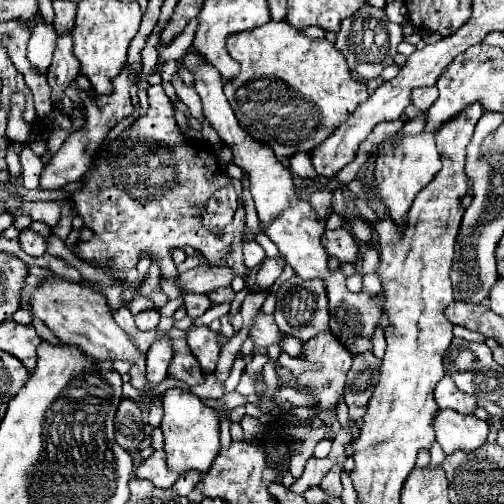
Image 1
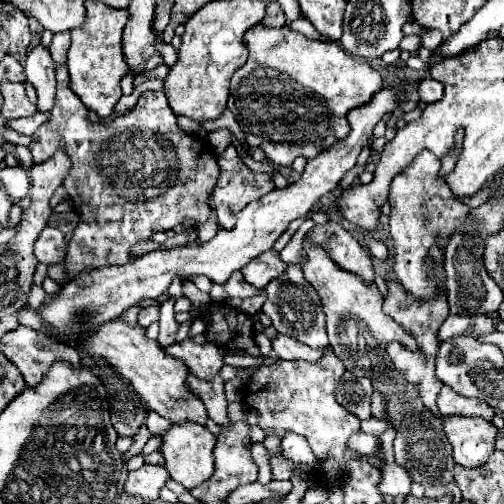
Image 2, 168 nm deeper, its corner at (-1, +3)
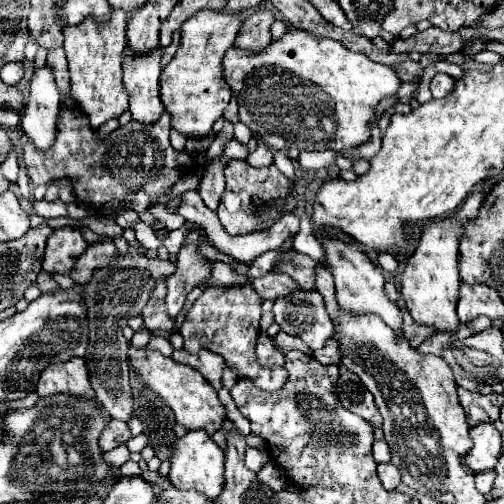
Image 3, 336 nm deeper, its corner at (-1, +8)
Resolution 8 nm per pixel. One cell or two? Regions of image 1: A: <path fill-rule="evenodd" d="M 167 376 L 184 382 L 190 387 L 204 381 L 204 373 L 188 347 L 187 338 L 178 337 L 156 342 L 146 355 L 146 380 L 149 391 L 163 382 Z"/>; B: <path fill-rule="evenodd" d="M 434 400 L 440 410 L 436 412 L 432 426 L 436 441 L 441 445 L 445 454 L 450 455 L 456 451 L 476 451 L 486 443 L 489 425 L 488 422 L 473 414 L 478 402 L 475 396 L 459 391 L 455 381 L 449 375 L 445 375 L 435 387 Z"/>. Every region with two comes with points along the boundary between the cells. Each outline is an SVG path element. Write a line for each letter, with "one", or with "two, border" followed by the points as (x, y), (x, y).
A: two, border (172, 341), (171, 349), (173, 355), (167, 368), (168, 375)
B: two, border (440, 410), (449, 408), (461, 411), (464, 414), (472, 414)

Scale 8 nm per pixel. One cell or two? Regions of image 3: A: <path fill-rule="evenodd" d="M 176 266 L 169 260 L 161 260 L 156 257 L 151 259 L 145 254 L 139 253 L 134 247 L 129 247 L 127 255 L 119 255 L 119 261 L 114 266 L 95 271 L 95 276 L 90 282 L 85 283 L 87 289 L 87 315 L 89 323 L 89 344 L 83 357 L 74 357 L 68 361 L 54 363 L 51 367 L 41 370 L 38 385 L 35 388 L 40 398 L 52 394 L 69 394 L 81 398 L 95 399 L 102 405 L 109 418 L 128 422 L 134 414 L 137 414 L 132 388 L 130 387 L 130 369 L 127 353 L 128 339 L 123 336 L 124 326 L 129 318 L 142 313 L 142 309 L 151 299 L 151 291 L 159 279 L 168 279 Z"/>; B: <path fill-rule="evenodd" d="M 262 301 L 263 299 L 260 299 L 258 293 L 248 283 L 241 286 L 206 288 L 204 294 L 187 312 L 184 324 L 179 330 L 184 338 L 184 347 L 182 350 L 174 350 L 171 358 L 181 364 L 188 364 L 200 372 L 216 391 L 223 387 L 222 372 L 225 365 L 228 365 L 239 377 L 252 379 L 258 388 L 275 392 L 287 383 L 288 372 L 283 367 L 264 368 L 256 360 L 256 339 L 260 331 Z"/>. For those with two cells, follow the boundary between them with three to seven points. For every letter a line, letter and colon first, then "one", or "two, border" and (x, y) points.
A: two, border (83, 357), (88, 378), (95, 398)
B: two, border (183, 348), (191, 352), (201, 348), (211, 350), (219, 354), (225, 364)

